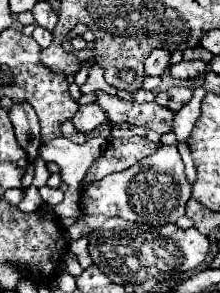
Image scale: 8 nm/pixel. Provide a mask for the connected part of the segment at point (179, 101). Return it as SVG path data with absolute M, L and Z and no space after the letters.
M170 87L170 89L164 89L164 91L158 91L156 93L156 103L170 109L170 111L180 111L190 99L192 99L194 91L190 87Z

